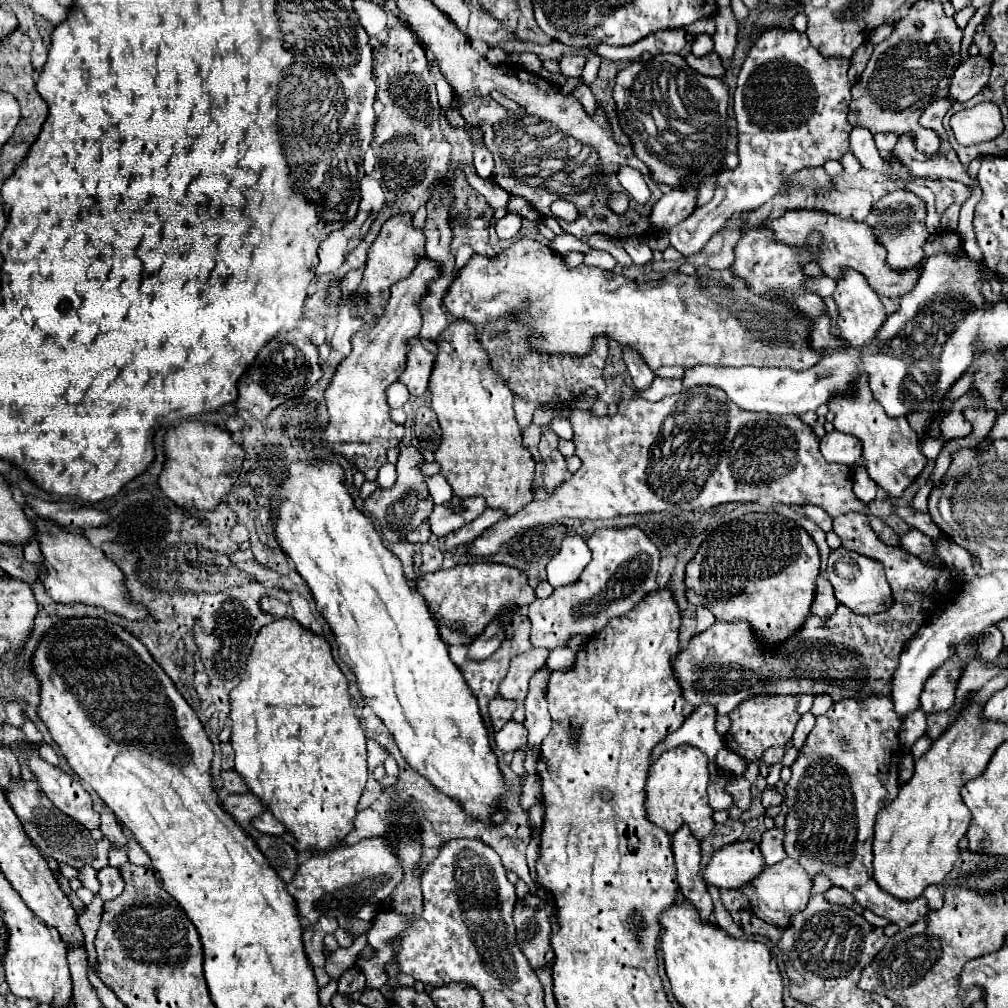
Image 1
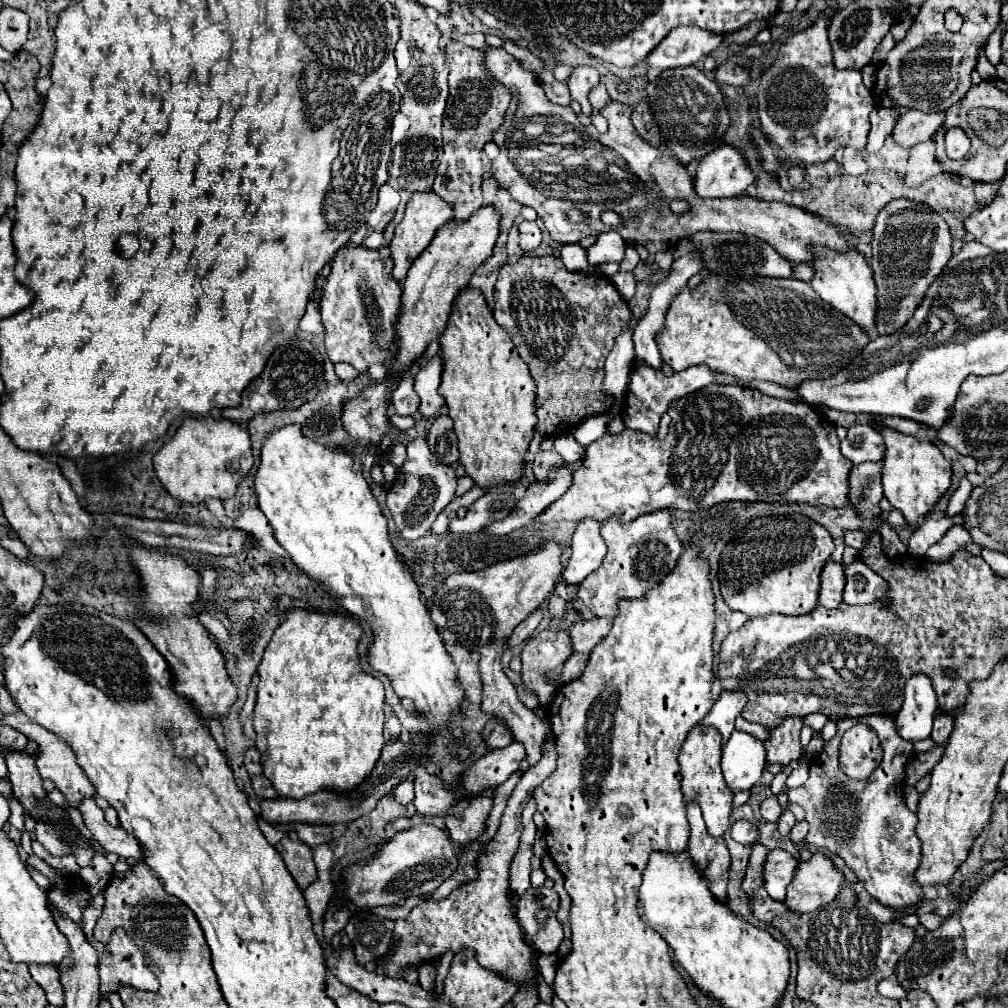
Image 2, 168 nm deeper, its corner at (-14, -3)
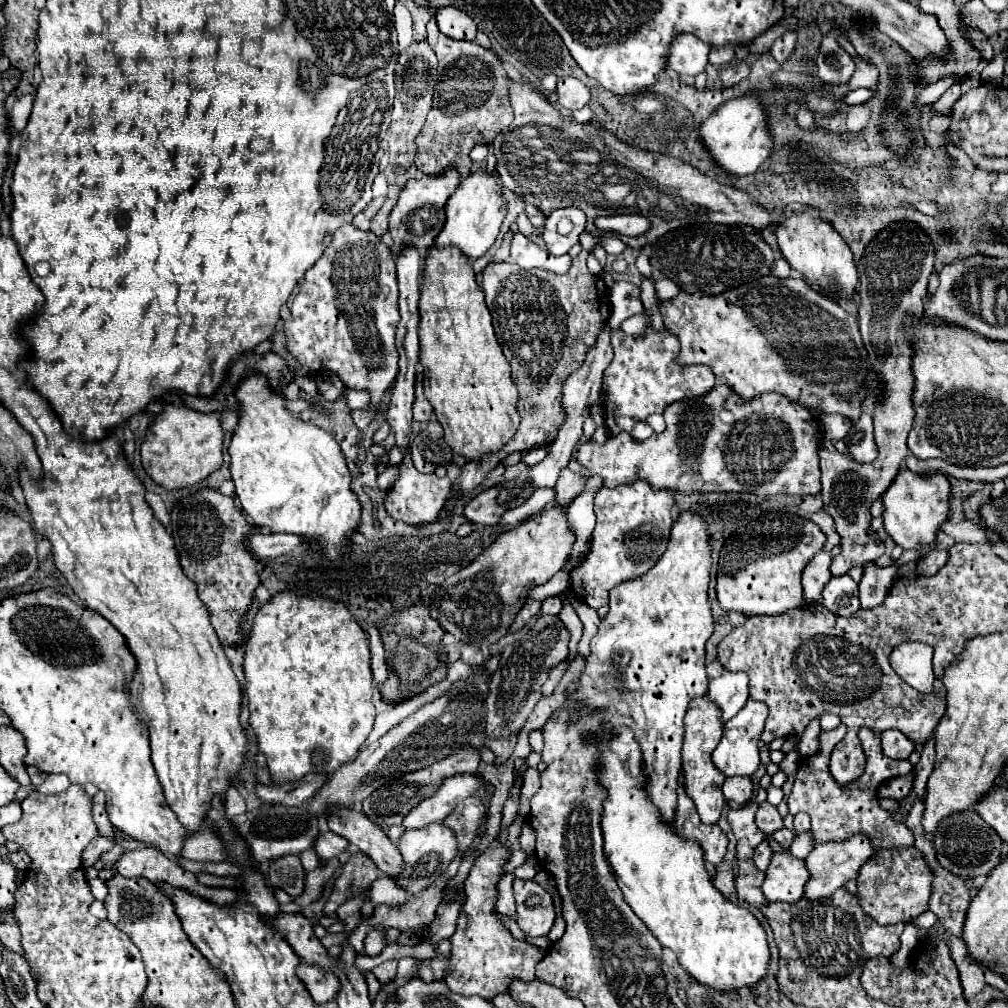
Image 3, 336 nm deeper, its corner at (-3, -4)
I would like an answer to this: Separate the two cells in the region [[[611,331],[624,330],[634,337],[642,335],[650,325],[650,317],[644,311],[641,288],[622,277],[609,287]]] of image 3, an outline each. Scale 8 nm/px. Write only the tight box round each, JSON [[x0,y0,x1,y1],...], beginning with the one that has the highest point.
[[608,277,644,331],[620,311,650,337]]

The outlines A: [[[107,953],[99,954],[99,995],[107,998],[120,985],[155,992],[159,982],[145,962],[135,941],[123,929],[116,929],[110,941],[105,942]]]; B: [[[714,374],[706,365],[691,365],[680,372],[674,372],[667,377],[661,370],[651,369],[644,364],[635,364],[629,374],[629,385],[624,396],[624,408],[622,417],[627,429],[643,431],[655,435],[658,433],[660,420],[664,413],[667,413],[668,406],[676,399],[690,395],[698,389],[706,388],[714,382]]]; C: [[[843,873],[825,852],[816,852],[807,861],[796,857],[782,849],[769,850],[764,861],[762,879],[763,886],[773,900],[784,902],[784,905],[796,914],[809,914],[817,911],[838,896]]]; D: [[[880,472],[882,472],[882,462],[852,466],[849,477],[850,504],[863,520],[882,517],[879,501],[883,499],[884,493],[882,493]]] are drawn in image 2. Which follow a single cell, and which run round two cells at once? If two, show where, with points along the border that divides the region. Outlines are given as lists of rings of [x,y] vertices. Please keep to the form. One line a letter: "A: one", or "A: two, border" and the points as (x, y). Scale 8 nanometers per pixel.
A: one
B: one
C: two, border (798, 860), (793, 876), (787, 885), (783, 898), (784, 901)
D: one

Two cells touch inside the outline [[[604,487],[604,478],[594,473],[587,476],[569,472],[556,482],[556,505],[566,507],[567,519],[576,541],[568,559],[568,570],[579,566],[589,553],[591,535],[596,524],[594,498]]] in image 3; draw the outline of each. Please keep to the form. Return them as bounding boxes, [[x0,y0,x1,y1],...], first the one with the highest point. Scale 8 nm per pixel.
[[556,472,585,507],[566,473,604,570]]

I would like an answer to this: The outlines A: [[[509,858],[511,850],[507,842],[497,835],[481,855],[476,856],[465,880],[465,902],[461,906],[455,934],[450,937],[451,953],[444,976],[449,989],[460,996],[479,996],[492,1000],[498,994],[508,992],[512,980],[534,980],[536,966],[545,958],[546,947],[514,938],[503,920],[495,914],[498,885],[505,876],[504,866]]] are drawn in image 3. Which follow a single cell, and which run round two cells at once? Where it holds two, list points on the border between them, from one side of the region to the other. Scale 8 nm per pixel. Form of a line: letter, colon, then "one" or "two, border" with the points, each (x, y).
A: one

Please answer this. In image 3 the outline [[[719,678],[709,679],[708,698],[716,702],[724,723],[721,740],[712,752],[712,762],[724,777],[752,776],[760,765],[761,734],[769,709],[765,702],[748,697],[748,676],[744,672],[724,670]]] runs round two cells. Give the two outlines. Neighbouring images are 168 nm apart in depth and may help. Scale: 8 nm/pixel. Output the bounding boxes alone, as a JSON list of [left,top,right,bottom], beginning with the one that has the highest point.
[[706,669,748,723],[712,697,769,777]]

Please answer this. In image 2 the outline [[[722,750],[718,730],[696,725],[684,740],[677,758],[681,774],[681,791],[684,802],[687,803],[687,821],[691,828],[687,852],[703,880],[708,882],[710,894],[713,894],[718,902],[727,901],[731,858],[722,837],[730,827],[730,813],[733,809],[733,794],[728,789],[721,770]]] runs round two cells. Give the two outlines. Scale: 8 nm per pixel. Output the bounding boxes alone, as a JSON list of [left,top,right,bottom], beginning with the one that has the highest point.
[[677,725,733,837],[687,802,730,902]]

